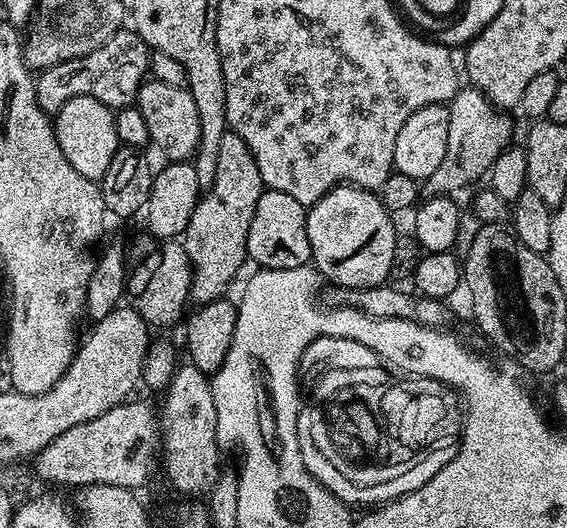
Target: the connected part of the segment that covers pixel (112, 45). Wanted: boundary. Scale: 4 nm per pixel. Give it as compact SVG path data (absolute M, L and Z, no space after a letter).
M122 29L81 59L63 60L42 70L36 76L38 104L46 113L63 109L65 102L76 95L90 95L103 105L120 109L136 100L141 84L150 74L151 48L132 29Z

